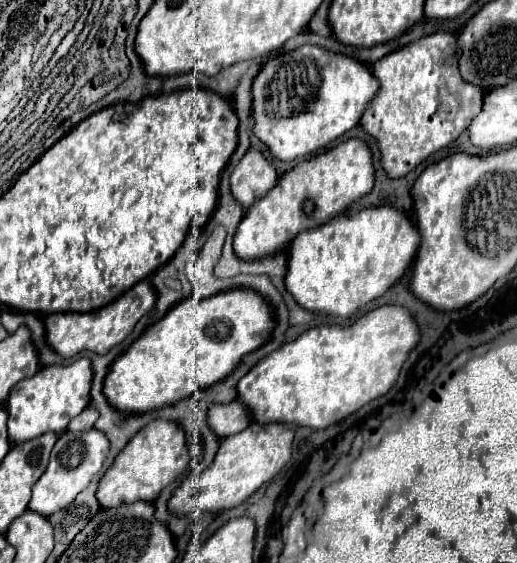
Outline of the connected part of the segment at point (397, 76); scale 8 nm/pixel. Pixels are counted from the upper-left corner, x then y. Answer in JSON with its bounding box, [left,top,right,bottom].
[360,31,484,179]

